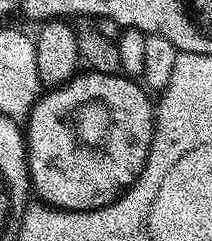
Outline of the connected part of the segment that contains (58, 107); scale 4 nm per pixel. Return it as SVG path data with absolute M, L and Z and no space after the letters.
M89 70L75 75L66 84L43 91L24 120L26 165L30 168L33 195L51 208L87 212L108 206L127 192L140 178L152 146L155 105L149 98L147 89L137 79Z

